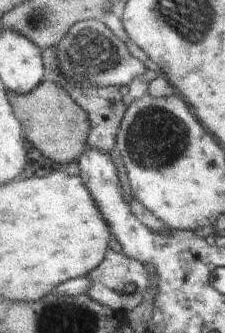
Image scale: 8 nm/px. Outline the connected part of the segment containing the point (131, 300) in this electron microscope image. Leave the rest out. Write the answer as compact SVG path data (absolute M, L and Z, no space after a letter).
M109 248L103 261L87 275L90 286L86 294L98 304L110 307L112 310L128 313L137 305L141 305L145 291L154 285L146 267L135 259L125 256L122 252L115 252Z

